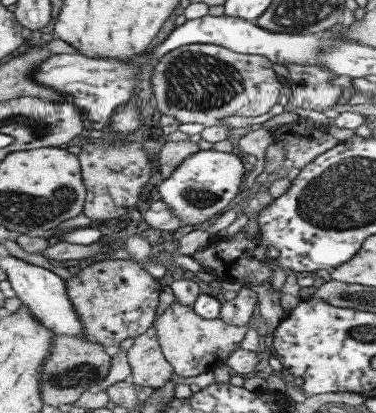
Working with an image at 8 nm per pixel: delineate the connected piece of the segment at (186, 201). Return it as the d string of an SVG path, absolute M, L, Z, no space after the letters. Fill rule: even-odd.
M199 150L186 157L158 187L160 200L180 219L181 225L197 229L209 219L225 213L239 193L239 185L247 176L241 157L231 152Z

